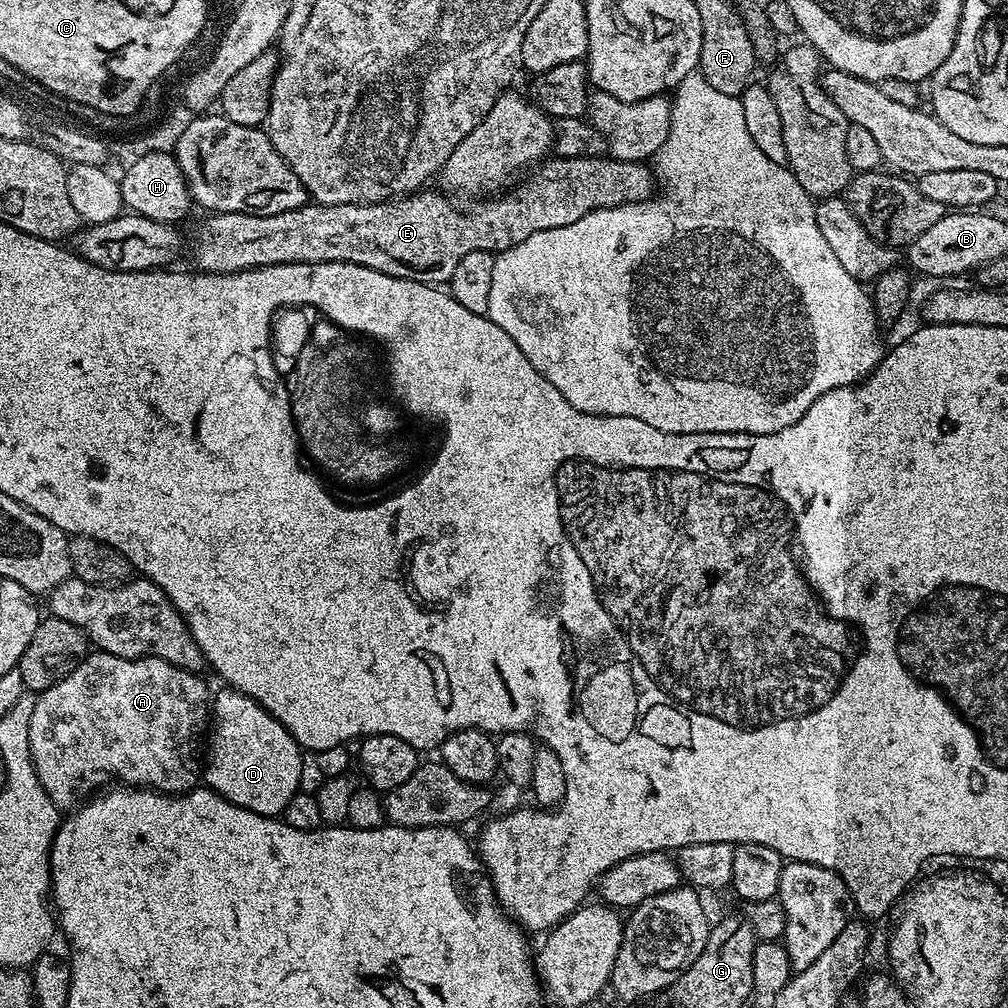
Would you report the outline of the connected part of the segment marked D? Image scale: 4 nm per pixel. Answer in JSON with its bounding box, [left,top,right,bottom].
[202,686,302,817]

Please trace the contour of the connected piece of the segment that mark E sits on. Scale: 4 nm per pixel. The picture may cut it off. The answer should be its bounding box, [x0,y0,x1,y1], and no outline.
[192,154,658,286]

